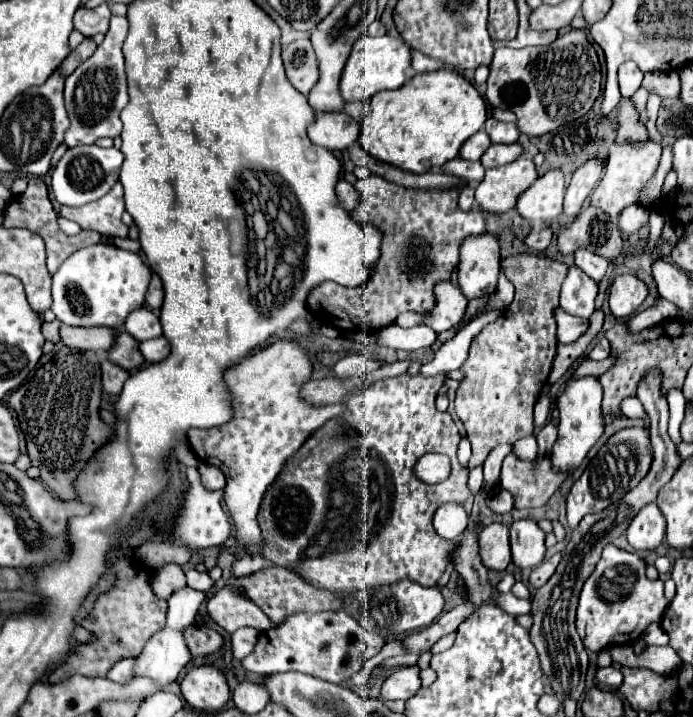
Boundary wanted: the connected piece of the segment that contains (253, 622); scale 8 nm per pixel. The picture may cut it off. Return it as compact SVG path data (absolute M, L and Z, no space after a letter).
M221 588L207 602L207 614L227 632L235 632L243 626L251 626L259 632L275 628L275 624L261 612L261 608L239 588Z

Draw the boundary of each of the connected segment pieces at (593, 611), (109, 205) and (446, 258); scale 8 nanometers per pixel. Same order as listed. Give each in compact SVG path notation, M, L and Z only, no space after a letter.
M607 544L597 568L580 592L577 632L583 646L593 652L601 652L613 644L623 644L623 638L627 636L631 636L631 644L635 644L649 624L661 620L667 604L669 602L663 596L663 580L649 580L645 576L645 562L637 554Z
M117 182L101 200L89 202L79 208L61 208L61 216L77 222L83 230L97 230L105 236L127 238L127 226L121 222L121 214L125 210L123 202L123 186Z
M369 176L365 180L357 180L355 188L361 194L359 206L351 212L355 220L363 226L375 226L383 232L381 240L381 256L373 264L369 280L359 288L345 288L333 282L323 282L315 286L307 296L309 312L323 324L333 324L341 332L351 332L357 328L381 330L397 320L403 312L429 312L435 306L435 284L441 280L449 280L455 266L459 264L459 248L467 236L481 236L485 234L485 218L481 210L461 210L457 204L459 188L451 190L413 190L403 188L393 182L381 180L381 176Z

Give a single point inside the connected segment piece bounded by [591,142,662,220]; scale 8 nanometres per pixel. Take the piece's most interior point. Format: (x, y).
(628, 170)

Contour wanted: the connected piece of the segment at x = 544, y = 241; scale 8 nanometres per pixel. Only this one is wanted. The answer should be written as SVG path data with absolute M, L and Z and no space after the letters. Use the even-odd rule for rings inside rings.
M543 226L543 228L531 230L531 232L527 234L527 238L525 238L525 244L527 244L531 250L543 252L543 250L549 246L549 242L551 242L551 236L553 236L551 228L549 228L549 226Z

